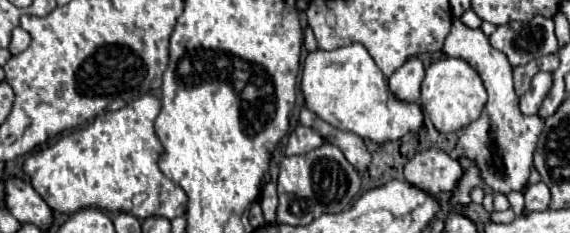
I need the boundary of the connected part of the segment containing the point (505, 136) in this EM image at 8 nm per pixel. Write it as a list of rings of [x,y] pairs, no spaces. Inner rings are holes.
[[[457,18],[453,20],[451,32],[445,38],[443,46],[447,56],[461,58],[467,64],[471,64],[489,94],[489,100],[481,112],[481,116],[471,122],[465,132],[459,136],[451,156],[453,158],[469,158],[475,162],[475,166],[481,172],[483,182],[493,190],[501,194],[509,192],[521,192],[529,186],[529,172],[533,166],[533,152],[537,146],[537,138],[543,128],[543,120],[539,116],[525,116],[519,110],[519,97],[515,96],[513,82],[513,68],[507,62],[507,56],[499,50],[495,50],[489,44],[489,38],[477,28],[471,30],[465,24],[461,24]]]

